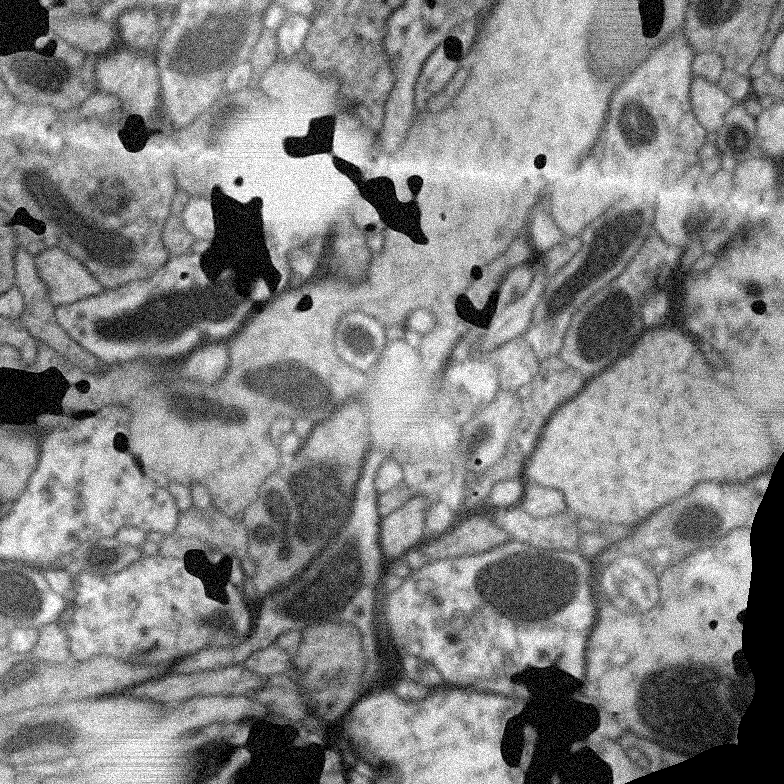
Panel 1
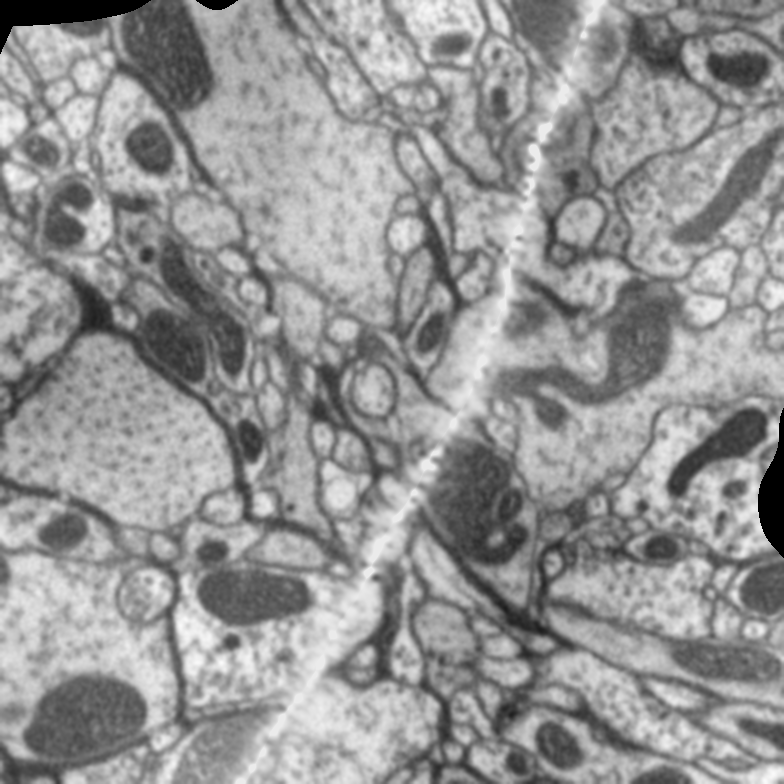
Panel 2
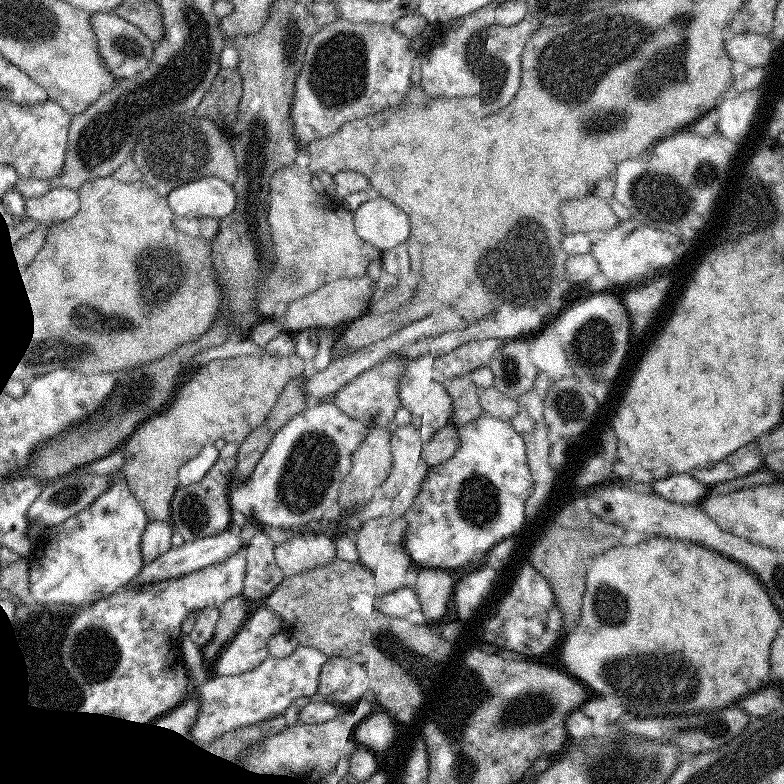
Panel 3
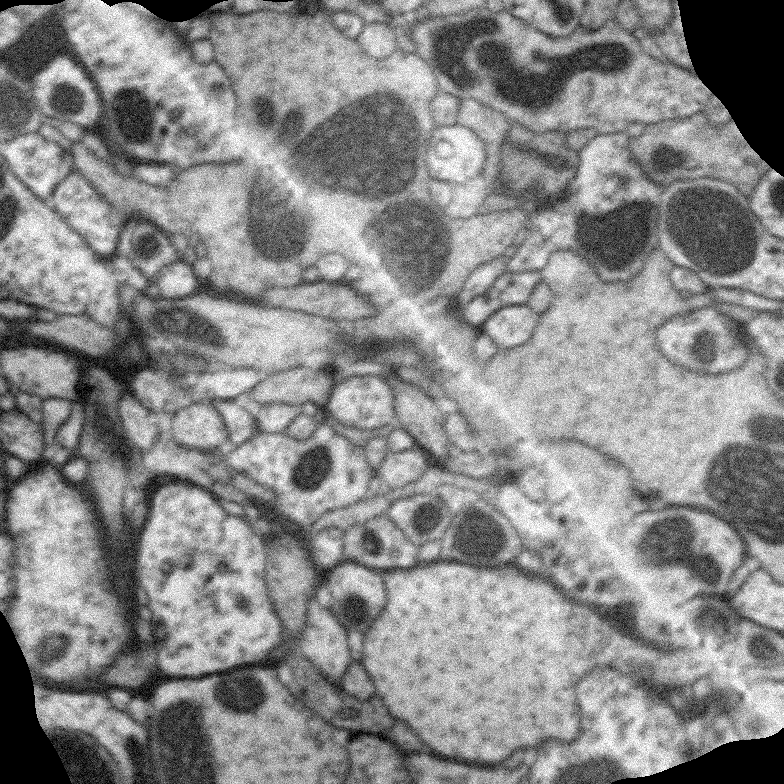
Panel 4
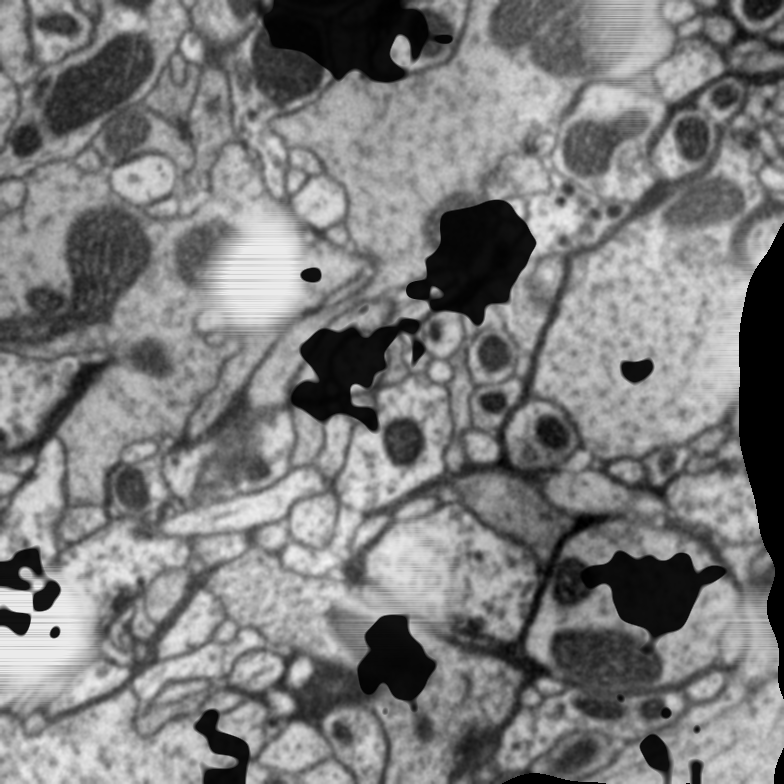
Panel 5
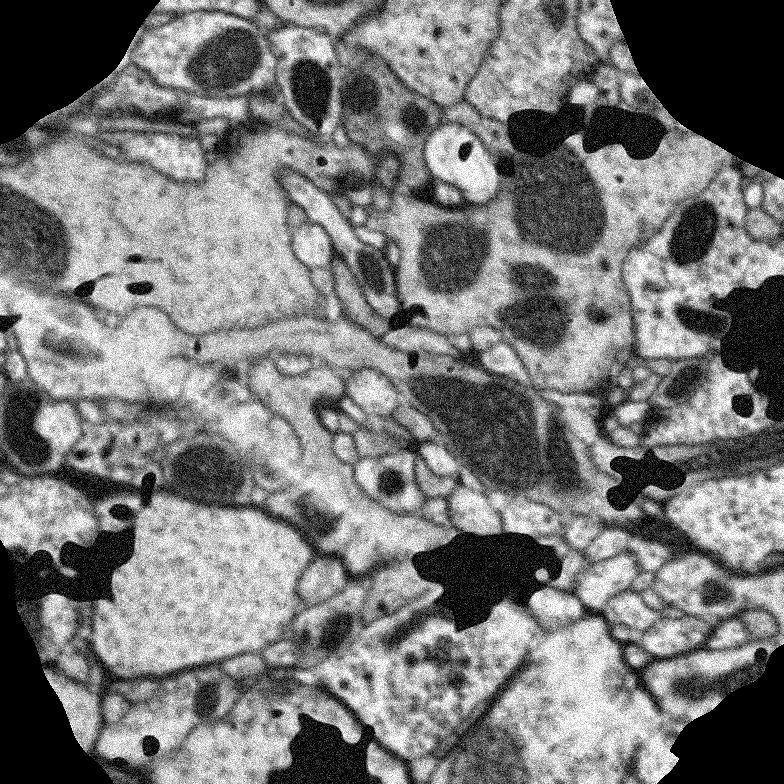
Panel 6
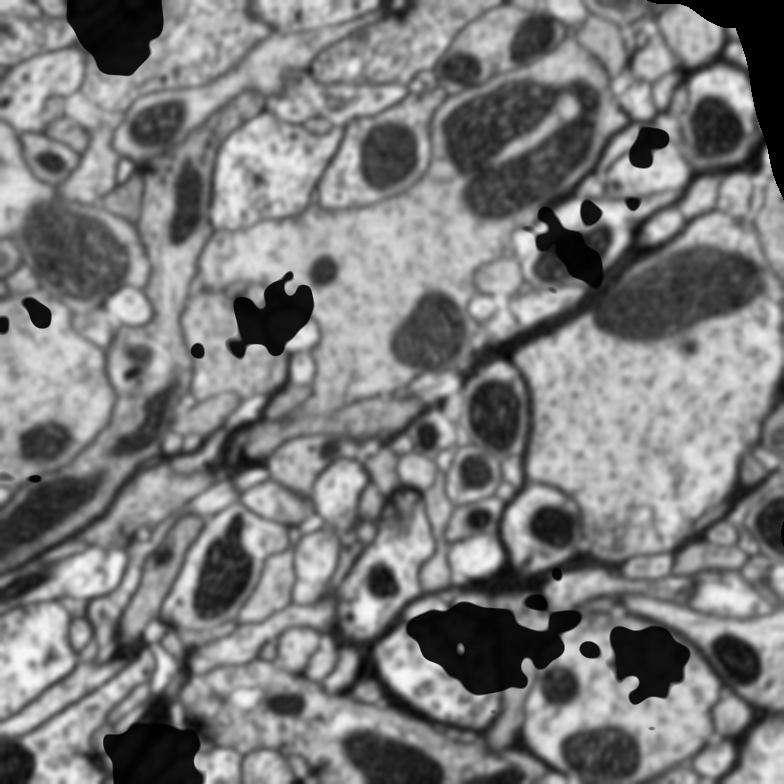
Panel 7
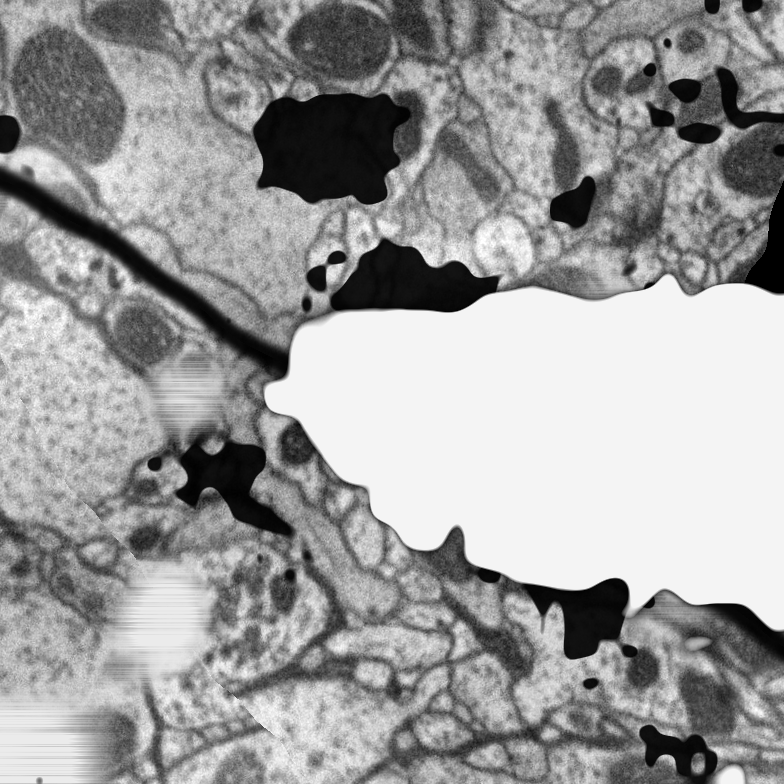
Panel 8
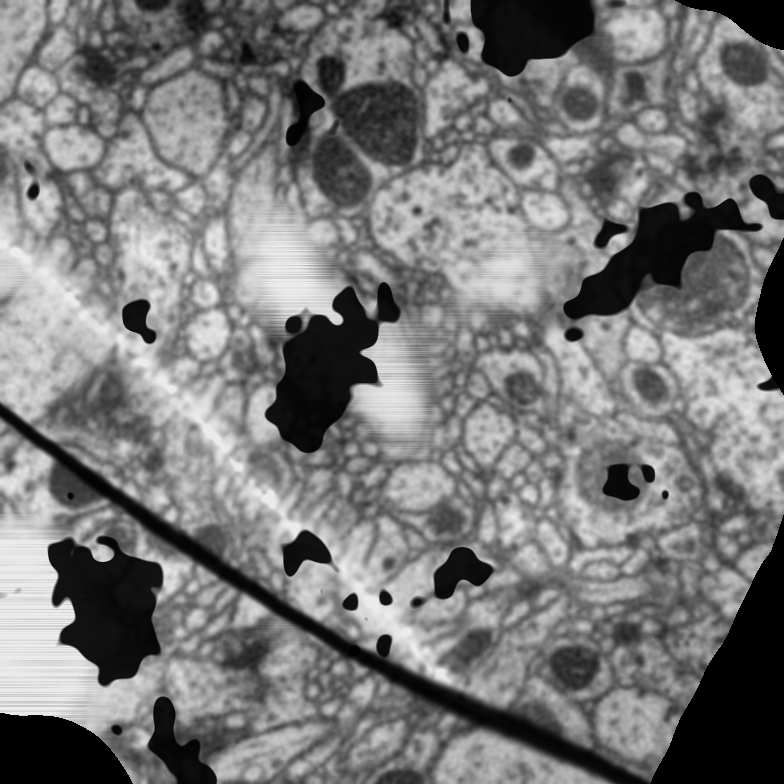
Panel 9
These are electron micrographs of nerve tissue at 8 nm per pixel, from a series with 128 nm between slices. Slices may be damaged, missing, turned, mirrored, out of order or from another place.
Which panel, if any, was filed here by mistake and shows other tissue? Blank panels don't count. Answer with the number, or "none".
9

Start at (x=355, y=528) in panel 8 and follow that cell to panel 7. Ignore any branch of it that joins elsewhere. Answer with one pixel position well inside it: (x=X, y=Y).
(x=295, y=648)

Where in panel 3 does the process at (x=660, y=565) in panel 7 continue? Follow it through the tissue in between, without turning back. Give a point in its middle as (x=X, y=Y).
(x=685, y=490)

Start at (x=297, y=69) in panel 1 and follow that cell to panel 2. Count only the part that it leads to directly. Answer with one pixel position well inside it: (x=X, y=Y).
(x=462, y=135)

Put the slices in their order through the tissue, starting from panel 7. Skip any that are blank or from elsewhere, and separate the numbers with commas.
7, 3, 5, 4, 8, 6, 2, 1

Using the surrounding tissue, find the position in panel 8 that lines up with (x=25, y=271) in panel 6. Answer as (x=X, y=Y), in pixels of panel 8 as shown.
(x=61, y=128)

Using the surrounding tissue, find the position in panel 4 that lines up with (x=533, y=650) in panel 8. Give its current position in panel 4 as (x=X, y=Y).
(x=42, y=320)

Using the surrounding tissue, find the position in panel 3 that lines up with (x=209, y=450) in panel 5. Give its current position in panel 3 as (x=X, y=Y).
(x=276, y=465)

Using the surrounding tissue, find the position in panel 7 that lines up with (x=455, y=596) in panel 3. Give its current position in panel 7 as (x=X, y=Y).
(x=367, y=658)

